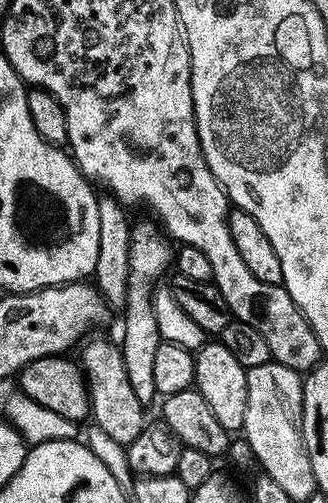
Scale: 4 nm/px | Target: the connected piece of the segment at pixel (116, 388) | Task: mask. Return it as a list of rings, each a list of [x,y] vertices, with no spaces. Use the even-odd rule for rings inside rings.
[[[96,337],[93,341],[83,342],[84,350],[78,356],[79,364],[84,370],[84,380],[88,382],[88,398],[92,404],[90,410],[91,420],[106,431],[114,442],[127,446],[142,435],[146,424],[146,407],[134,395],[134,390],[130,387],[130,379],[126,379],[126,363],[120,354],[119,344],[103,341]]]

